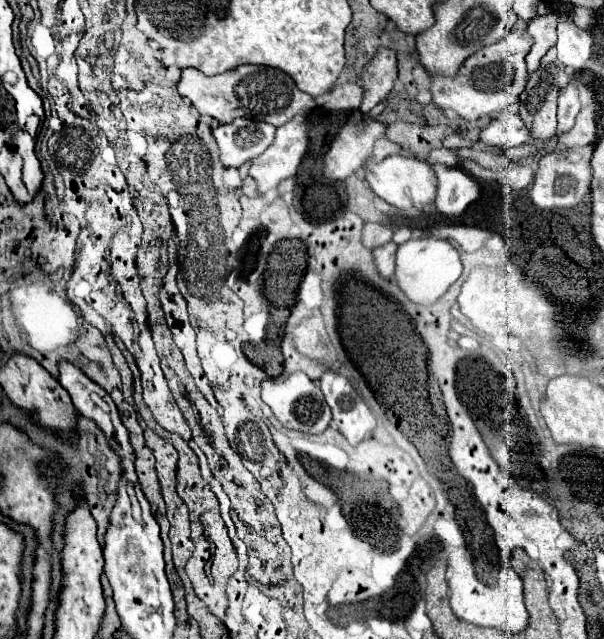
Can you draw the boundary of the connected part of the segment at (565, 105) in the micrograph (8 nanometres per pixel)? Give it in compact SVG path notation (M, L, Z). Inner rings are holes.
M566 86L564 90L560 90L558 96L558 134L568 132L574 126L574 120L580 112L580 100L578 100L578 92L574 86Z

